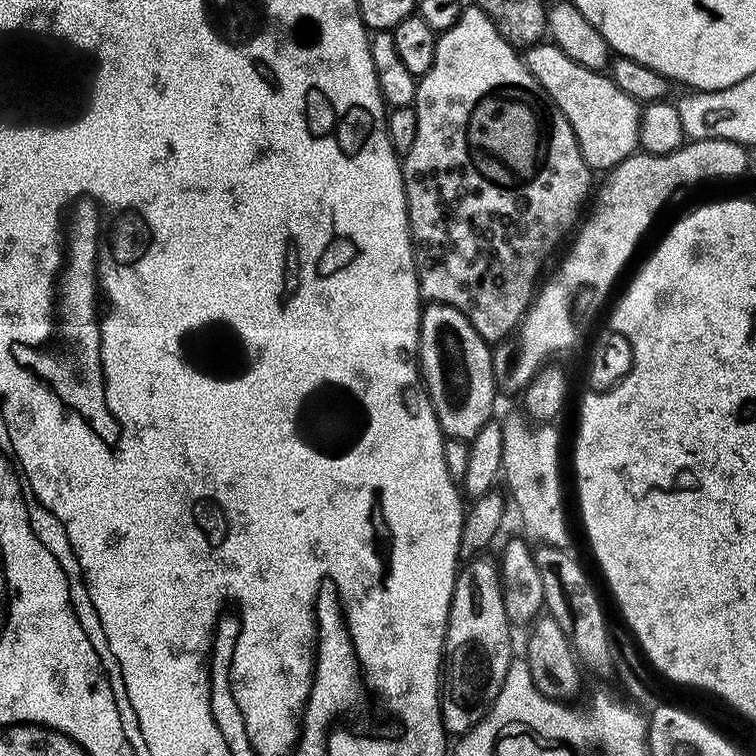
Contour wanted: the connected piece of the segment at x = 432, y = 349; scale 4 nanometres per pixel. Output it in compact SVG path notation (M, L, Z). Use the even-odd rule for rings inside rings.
M429 303L420 313L420 346L418 367L425 392L432 400L434 414L445 437L472 441L484 424L493 419L492 403L498 397L496 379L492 373L492 353L488 341L482 339L471 322L450 306Z

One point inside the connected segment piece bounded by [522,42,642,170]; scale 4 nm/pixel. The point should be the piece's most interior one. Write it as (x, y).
(606, 122)

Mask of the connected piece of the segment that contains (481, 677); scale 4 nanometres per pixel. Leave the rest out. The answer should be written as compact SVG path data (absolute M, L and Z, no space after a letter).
M481 554L469 559L459 569L450 602L448 629L444 635L440 717L445 733L459 738L469 732L500 693L512 664L513 629L506 618L504 591L500 585L500 569L495 559Z

